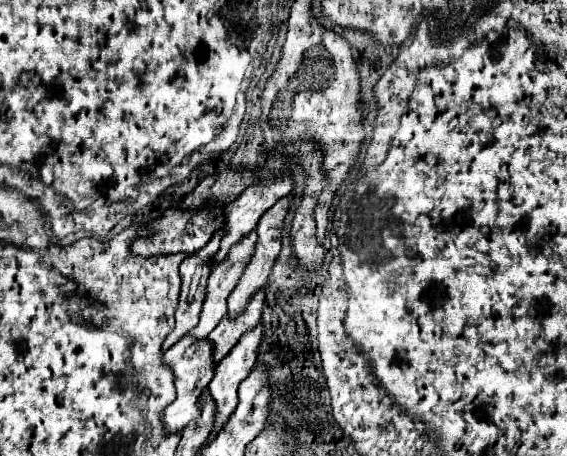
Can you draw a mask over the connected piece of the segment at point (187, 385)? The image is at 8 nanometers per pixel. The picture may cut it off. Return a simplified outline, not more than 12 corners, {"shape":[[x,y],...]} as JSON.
{"shape":[[186,334],[166,354],[176,400],[168,432],[200,418],[198,396],[214,378],[214,344]]}

